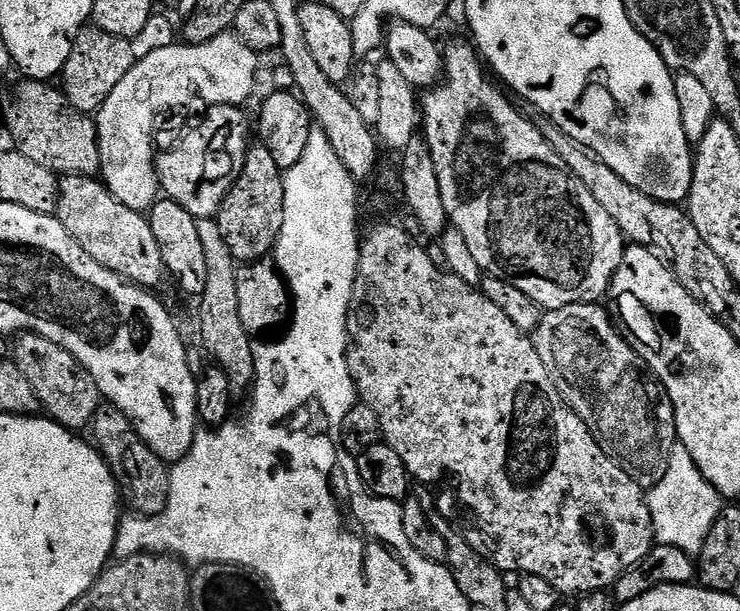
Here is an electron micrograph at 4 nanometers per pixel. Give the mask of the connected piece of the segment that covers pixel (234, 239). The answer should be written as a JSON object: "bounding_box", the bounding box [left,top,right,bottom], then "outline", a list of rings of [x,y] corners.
{"bounding_box":[218,146,284,265],"outline":[[[263,146],[249,147],[244,172],[228,191],[218,219],[222,238],[226,238],[230,254],[241,265],[265,259],[275,249],[284,221],[284,172],[274,162],[270,150]]]}

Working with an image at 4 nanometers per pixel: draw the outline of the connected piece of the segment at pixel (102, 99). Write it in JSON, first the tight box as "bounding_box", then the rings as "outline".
{"bounding_box":[62,26,136,114],"outline":[[[85,26],[74,42],[74,50],[66,62],[62,73],[62,91],[80,112],[95,114],[110,98],[114,86],[126,78],[126,74],[136,64],[131,39],[115,37],[95,26]]]}

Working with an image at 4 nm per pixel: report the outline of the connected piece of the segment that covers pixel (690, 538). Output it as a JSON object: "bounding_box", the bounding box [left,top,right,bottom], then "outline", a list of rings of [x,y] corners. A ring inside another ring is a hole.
{"bounding_box":[646,442,722,554],"outline":[[[679,442],[670,450],[670,466],[666,474],[662,474],[662,482],[647,489],[646,499],[652,529],[656,535],[656,544],[678,546],[678,550],[698,554],[714,526],[722,507],[722,498],[706,478],[702,478],[702,470],[694,466],[694,458],[690,458],[690,450]]]}

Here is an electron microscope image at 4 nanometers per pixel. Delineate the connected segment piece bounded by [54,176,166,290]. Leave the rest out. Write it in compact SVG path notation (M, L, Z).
M60 176L58 206L54 213L57 220L66 226L70 238L94 258L106 270L118 274L129 284L156 290L166 280L166 269L158 238L150 226L148 216L124 206L110 190L94 176Z

